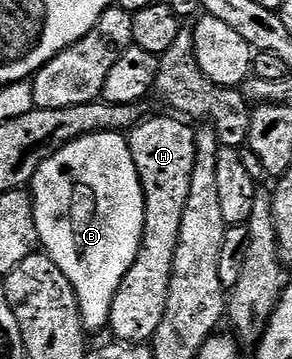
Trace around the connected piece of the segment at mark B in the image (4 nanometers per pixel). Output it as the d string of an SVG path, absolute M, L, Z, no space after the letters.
M119 131L90 133L61 147L41 167L29 186L31 202L35 208L35 222L39 245L51 254L53 263L75 288L79 310L83 316L83 328L88 331L108 328L113 311L113 295L121 287L121 279L133 267L137 251L143 242L145 227L145 199L143 183L133 161L128 138Z

